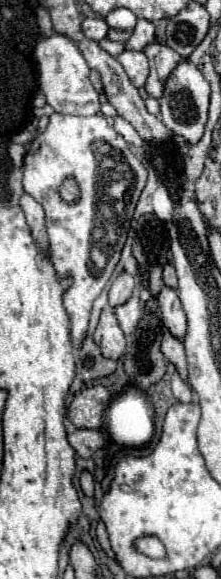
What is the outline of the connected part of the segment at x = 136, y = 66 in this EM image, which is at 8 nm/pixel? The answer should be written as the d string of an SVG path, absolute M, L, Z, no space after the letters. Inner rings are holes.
M122 51L118 57L118 63L128 73L134 87L144 87L148 77L148 59L142 51Z

